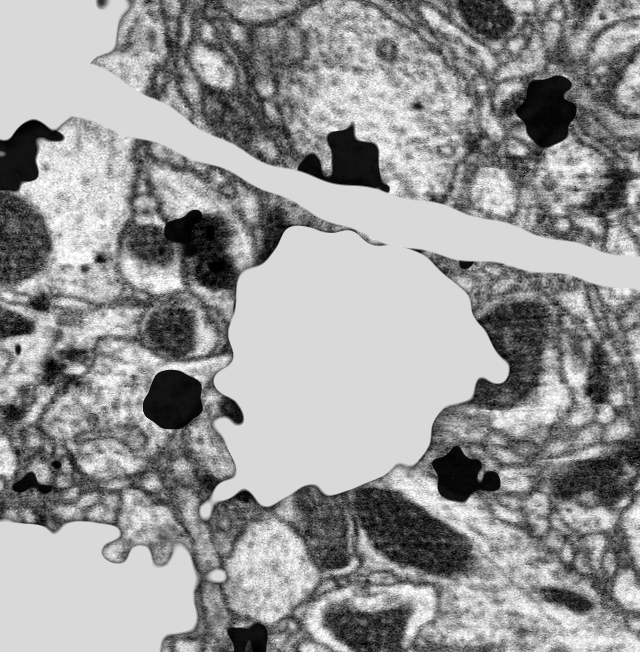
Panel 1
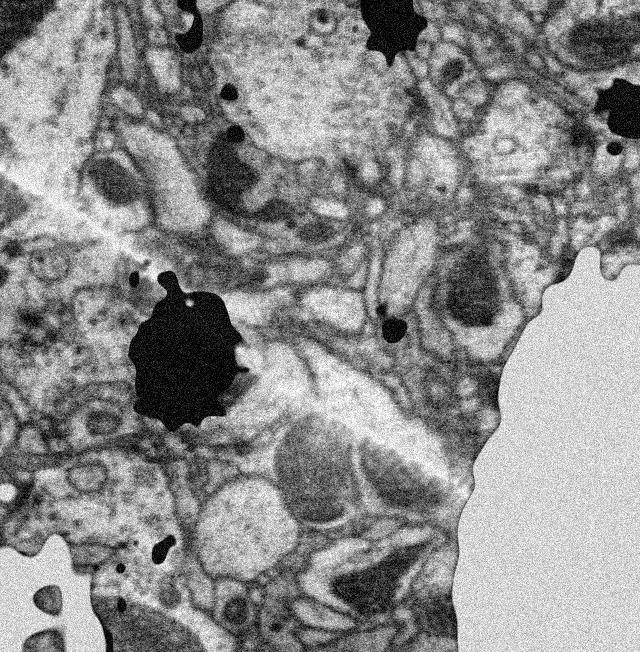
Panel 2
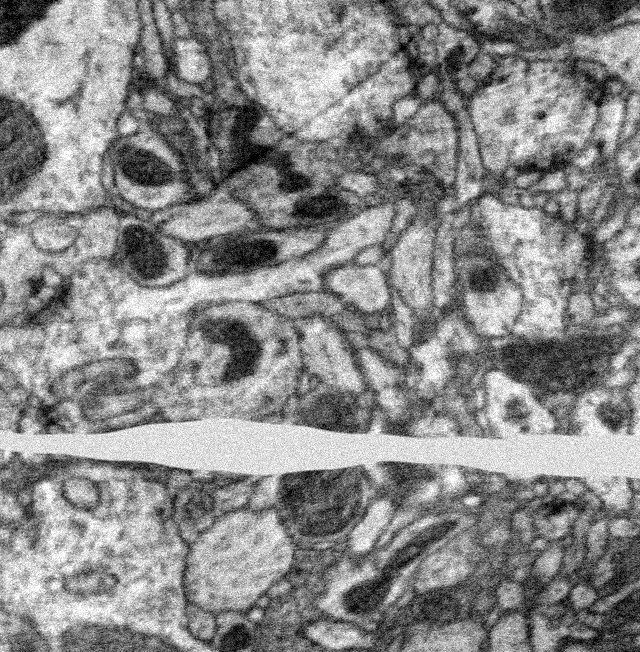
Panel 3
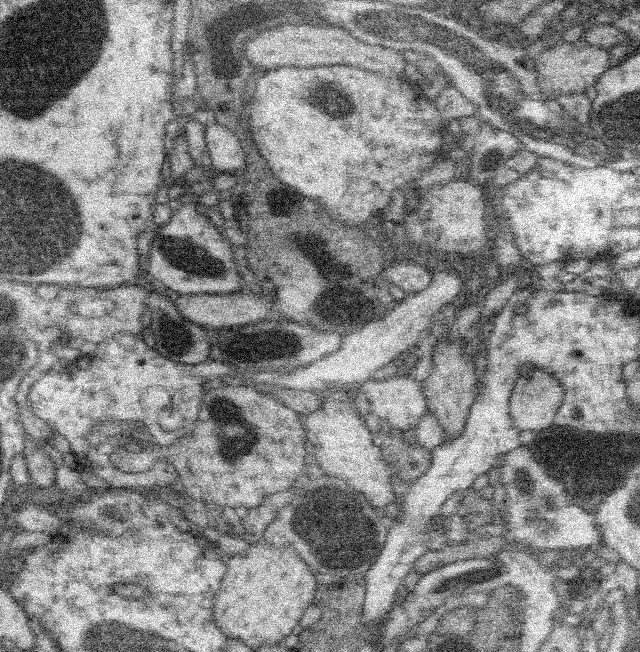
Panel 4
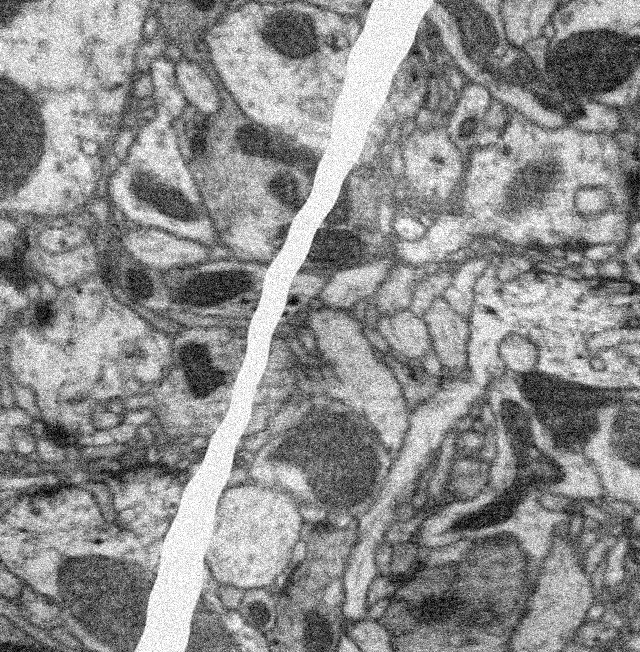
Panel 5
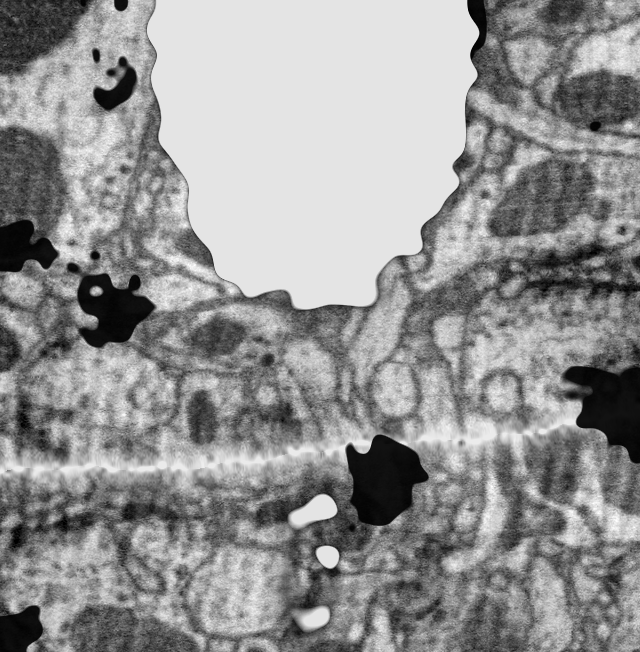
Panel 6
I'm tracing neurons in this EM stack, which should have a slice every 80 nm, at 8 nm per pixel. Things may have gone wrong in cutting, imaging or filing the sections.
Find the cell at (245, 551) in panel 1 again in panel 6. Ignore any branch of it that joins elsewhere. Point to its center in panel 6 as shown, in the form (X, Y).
(241, 592)

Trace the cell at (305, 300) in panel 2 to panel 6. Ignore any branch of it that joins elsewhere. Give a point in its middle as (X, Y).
(395, 388)

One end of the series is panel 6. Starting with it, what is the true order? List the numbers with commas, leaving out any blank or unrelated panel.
6, 5, 4, 3, 2, 1

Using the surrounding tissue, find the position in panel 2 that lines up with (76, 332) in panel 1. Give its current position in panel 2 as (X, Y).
(57, 284)

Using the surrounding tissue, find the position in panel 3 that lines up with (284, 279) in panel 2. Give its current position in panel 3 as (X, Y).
(297, 253)

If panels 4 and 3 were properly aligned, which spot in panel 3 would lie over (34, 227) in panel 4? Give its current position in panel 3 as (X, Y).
(1, 151)

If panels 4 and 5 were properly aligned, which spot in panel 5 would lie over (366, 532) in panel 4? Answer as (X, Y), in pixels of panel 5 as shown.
(369, 464)

